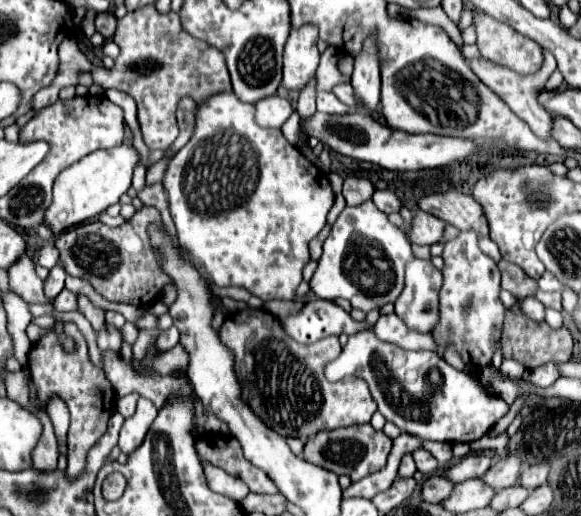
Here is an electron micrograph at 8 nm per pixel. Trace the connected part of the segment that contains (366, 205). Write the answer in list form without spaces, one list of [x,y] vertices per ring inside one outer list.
[[[367,200],[359,206],[347,206],[339,214],[323,244],[323,256],[309,284],[319,298],[345,298],[353,308],[369,312],[397,300],[405,284],[405,264],[413,258],[405,232],[391,224],[387,214]]]

